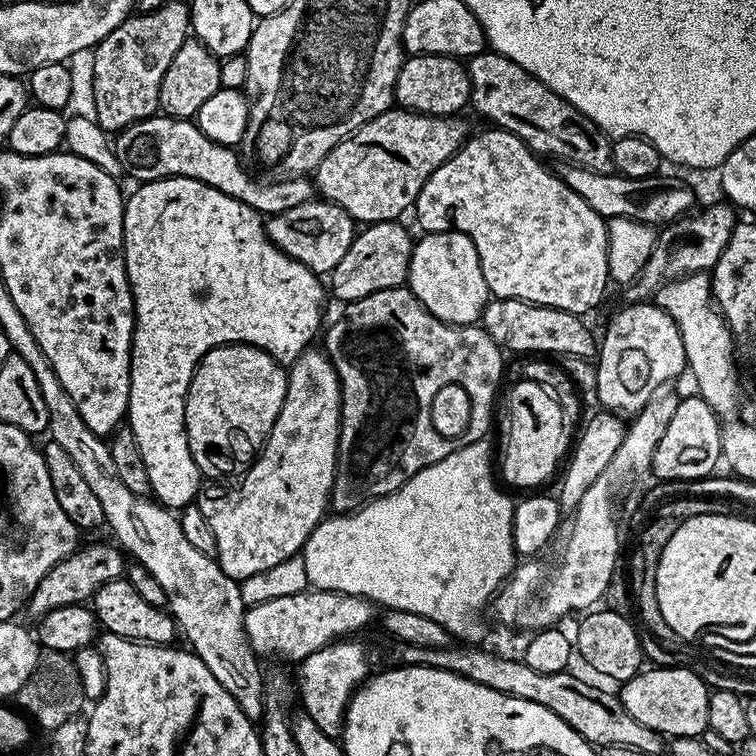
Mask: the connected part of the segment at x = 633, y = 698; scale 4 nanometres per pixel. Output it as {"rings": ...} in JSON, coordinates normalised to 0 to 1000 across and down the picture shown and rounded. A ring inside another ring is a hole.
{"rings":[[[862,884],[848,886],[840,894],[824,901],[819,911],[820,931],[833,944],[833,950],[844,950],[849,960],[860,960],[860,966],[872,968],[874,975],[892,974],[930,975],[937,962],[937,922],[939,910],[921,889],[910,884]]]}

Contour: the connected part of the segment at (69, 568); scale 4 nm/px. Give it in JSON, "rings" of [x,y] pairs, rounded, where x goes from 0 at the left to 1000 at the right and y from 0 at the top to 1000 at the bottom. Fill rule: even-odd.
{"rings":[[[152,718],[144,720],[116,720],[101,726],[98,733],[93,733],[77,749],[71,749],[50,770],[45,786],[34,795],[34,810],[44,817],[52,817],[66,812],[66,807],[77,807],[77,802],[93,802],[94,799],[111,799],[120,795],[127,782],[140,770],[151,770],[160,766],[167,757],[167,735]]]}

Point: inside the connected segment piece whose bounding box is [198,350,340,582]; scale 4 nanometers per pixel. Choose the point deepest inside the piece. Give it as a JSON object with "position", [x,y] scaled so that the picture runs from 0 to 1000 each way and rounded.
{"position":[373,659]}

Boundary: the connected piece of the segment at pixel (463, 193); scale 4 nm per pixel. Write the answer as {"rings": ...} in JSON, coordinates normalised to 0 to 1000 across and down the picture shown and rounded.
{"rings":[[[665,172],[646,173],[651,175],[635,175],[631,180],[628,176],[623,183],[615,185],[612,193],[589,217],[579,220],[579,225],[574,225],[574,230],[569,230],[563,246],[558,246],[548,271],[552,294],[561,300],[562,308],[595,307],[602,303],[602,306],[616,310],[622,315],[622,320],[627,320],[627,331],[632,331],[638,368],[643,368],[643,378],[652,393],[663,397],[693,397],[698,402],[716,402],[724,407],[737,407],[739,413],[761,413],[763,415],[774,415],[772,413],[780,411],[782,407],[791,406],[794,396],[799,392],[799,385],[803,384],[804,376],[807,377],[804,299],[799,287],[786,278],[780,278],[780,272],[775,272],[775,267],[770,267],[770,262],[765,262],[765,257],[759,257],[759,251],[754,251],[754,246],[745,243],[739,231],[731,224],[729,228],[720,218],[724,216],[708,201],[702,201],[680,177]]]}

